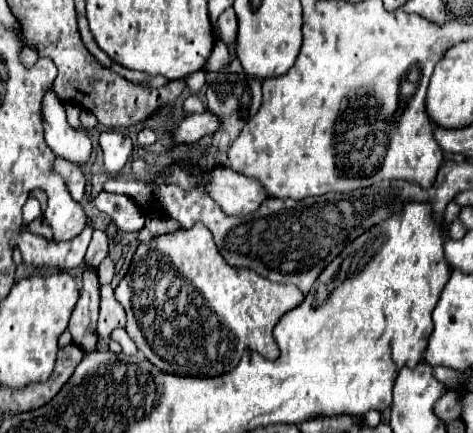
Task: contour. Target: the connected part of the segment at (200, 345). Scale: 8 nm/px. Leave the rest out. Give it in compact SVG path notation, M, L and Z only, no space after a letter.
M200 222L188 230L140 242L130 268L134 268L134 264L138 264L138 272L134 272L134 288L130 288L128 278L122 278L114 290L128 316L126 332L154 366L170 374L220 376L238 364L244 348L252 348L264 358L276 360L278 346L274 344L272 328L288 310L296 308L304 300L302 292L298 292L292 284L274 284L256 272L250 272L250 268L232 268L218 252L212 232Z

